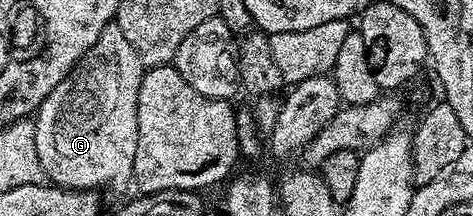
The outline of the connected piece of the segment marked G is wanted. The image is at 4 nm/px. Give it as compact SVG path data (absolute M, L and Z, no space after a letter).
M110 24L94 40L94 44L67 74L42 100L34 115L38 160L49 183L65 190L95 191L96 186L124 186L132 182L134 152L138 152L138 88L142 88L145 64L130 48L130 40L122 36L122 28Z

